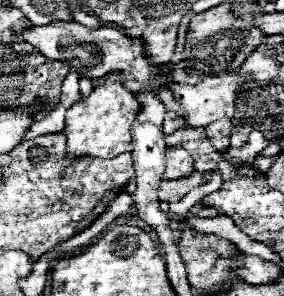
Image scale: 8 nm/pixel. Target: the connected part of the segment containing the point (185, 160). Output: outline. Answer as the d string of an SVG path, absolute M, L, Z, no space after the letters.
M172 148L172 150L168 150L166 170L164 170L164 178L166 180L184 178L184 176L190 176L192 172L194 172L192 156L184 148Z

